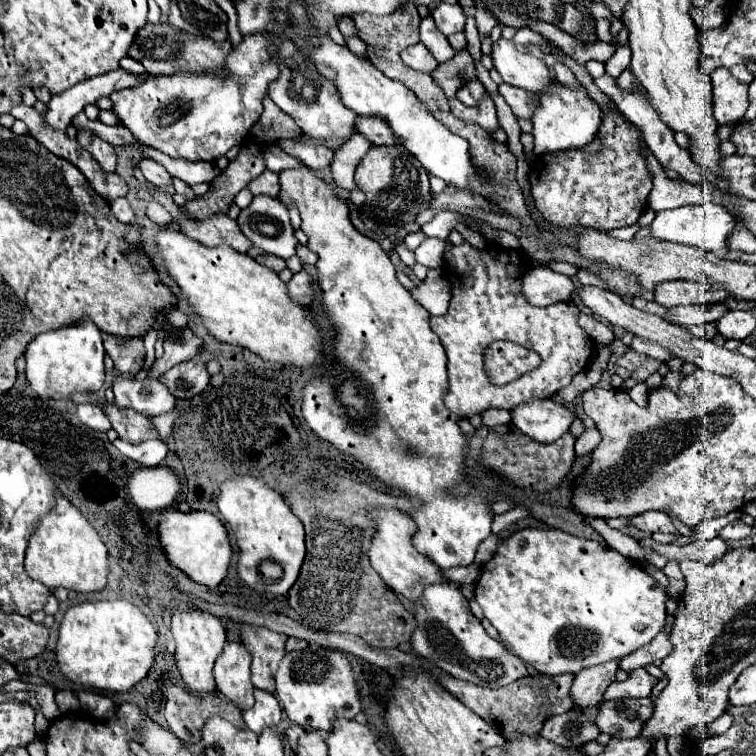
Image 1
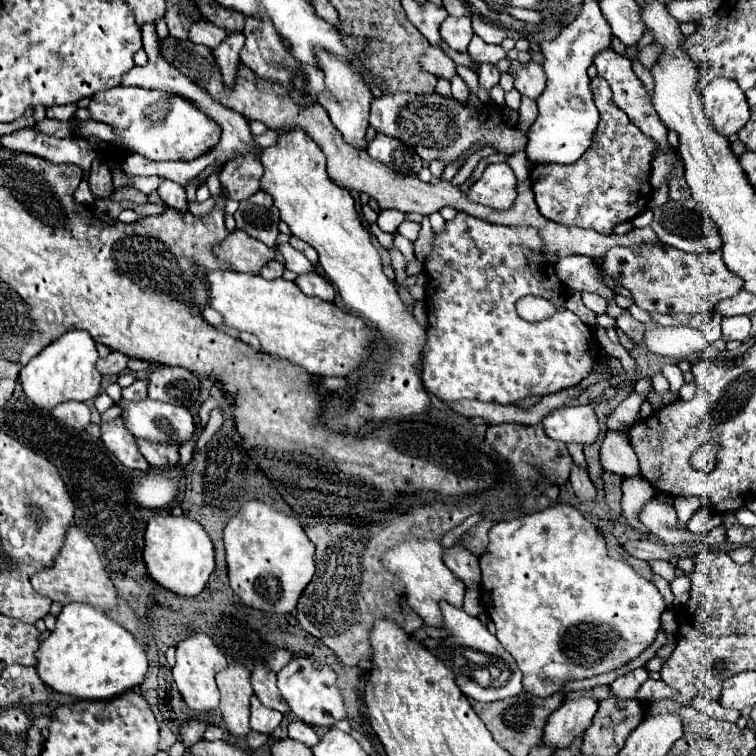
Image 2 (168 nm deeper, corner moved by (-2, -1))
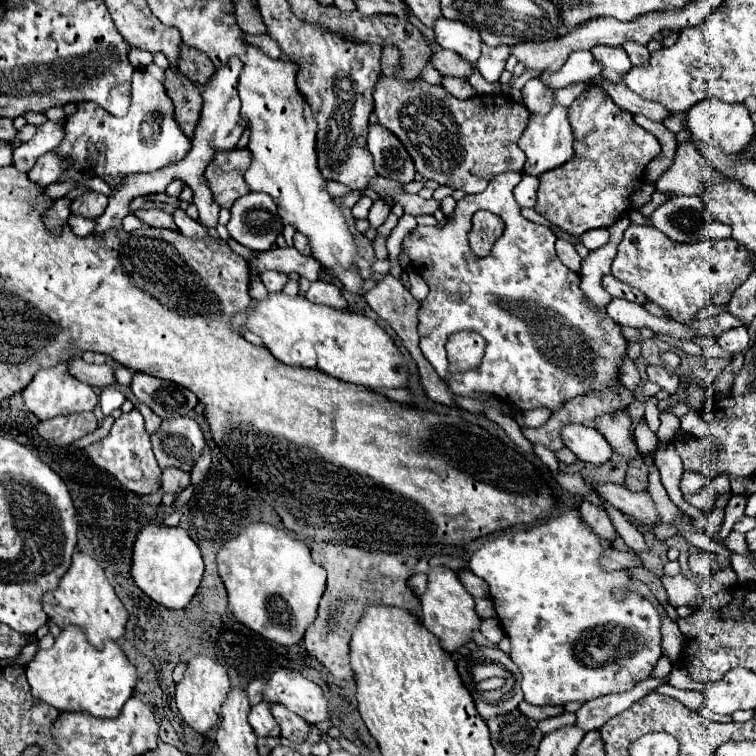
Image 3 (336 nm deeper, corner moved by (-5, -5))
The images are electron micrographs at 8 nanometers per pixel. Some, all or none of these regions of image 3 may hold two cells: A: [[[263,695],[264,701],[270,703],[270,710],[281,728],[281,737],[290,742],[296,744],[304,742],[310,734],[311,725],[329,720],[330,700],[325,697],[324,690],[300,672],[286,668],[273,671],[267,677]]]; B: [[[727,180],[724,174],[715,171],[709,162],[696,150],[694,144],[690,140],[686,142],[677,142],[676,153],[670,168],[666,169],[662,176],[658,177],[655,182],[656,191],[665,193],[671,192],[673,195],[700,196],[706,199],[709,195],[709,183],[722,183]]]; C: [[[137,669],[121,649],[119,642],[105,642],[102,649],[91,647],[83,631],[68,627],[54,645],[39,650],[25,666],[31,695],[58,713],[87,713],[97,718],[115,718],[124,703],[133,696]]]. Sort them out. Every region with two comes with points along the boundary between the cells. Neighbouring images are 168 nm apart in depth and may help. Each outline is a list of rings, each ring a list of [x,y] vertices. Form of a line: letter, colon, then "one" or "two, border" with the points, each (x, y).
A: two, border (270, 703), (279, 703), (300, 715), (310, 725)
B: one
C: one

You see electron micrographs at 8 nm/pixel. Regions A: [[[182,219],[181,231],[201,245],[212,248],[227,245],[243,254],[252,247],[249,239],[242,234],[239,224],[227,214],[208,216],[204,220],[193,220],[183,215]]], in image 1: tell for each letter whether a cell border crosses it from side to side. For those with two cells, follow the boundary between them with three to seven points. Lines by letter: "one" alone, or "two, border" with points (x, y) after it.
A: one

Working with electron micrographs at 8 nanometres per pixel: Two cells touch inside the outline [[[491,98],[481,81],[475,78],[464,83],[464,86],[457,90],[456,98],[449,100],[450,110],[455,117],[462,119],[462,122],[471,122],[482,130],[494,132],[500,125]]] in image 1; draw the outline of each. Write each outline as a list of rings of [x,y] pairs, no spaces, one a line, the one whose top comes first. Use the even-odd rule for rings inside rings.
[[[475,78],[470,82],[464,83],[464,86],[457,90],[456,98],[464,105],[471,107],[476,106],[486,93],[484,85],[478,78]]]
[[[486,93],[476,106],[471,107],[454,98],[449,100],[450,110],[455,117],[462,119],[462,122],[471,122],[476,126],[480,126],[482,130],[494,132],[500,125],[495,105],[491,98],[491,95]]]

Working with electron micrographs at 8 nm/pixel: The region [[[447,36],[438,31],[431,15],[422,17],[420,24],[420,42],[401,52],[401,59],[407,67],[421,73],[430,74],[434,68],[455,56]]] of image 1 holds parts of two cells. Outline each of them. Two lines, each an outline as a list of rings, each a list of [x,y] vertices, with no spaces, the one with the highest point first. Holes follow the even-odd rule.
[[[431,15],[422,17],[420,24],[420,42],[427,47],[427,50],[433,54],[439,64],[445,63],[446,60],[452,59],[455,56],[453,47],[449,45],[447,36],[438,31],[434,19]]]
[[[421,42],[405,48],[400,57],[407,67],[425,74],[434,72],[434,68],[439,66],[439,62]]]

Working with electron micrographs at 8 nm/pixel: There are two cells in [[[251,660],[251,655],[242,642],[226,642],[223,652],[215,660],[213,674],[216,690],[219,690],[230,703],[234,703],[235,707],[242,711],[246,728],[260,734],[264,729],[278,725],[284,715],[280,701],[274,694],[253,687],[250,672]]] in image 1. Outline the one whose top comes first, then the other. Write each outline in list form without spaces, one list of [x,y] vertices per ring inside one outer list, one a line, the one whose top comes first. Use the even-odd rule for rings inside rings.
[[[226,642],[223,652],[214,663],[216,690],[242,712],[254,708],[251,660],[251,655],[242,642]]]
[[[254,688],[254,708],[242,712],[246,728],[260,734],[264,729],[274,728],[283,718],[280,701],[272,693]]]

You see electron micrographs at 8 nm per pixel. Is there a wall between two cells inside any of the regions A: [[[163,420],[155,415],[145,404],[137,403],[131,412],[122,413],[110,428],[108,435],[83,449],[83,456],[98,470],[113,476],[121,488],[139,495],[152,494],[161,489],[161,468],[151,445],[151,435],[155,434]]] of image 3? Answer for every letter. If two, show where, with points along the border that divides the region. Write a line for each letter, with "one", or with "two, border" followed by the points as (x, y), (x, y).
A: two, border (135, 409), (143, 417), (145, 430), (150, 435)

